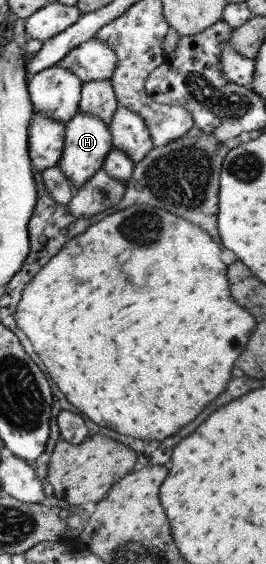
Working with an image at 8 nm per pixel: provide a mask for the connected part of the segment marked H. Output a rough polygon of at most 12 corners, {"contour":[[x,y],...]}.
{"contour":[[80,112],[66,124],[58,166],[73,197],[102,169],[110,126]]}

